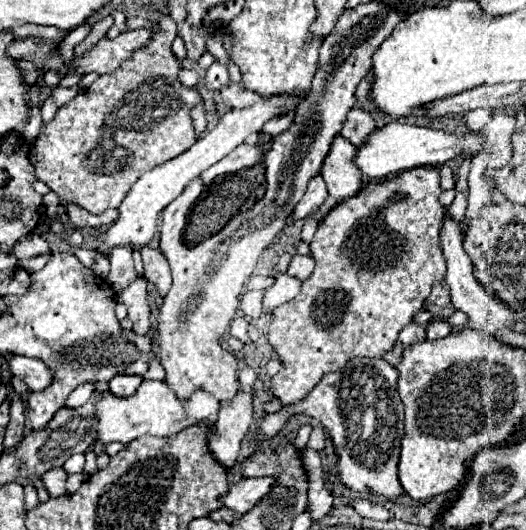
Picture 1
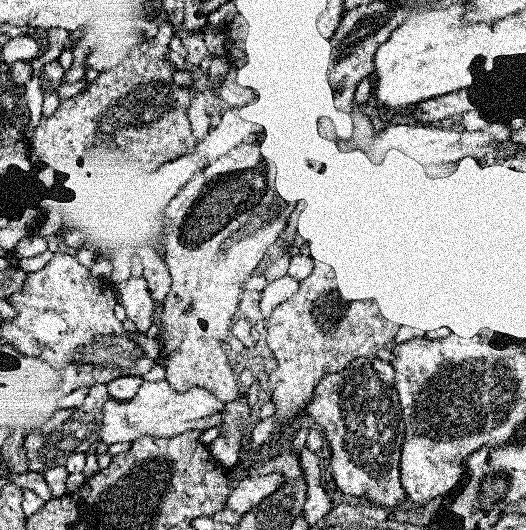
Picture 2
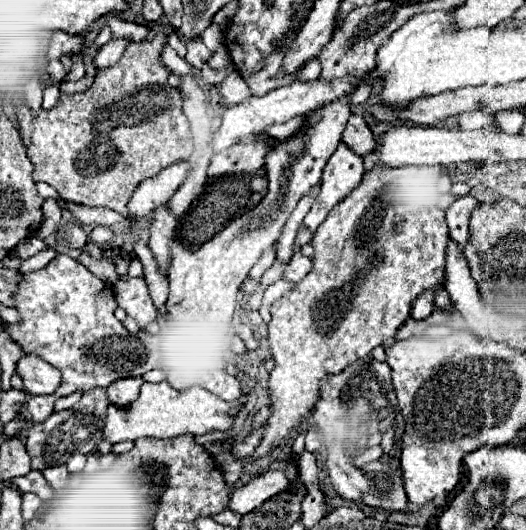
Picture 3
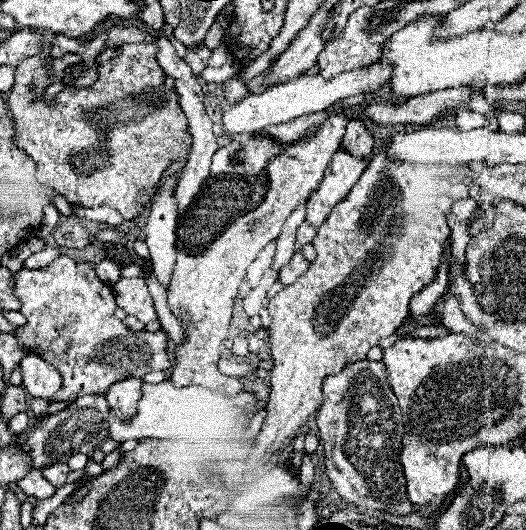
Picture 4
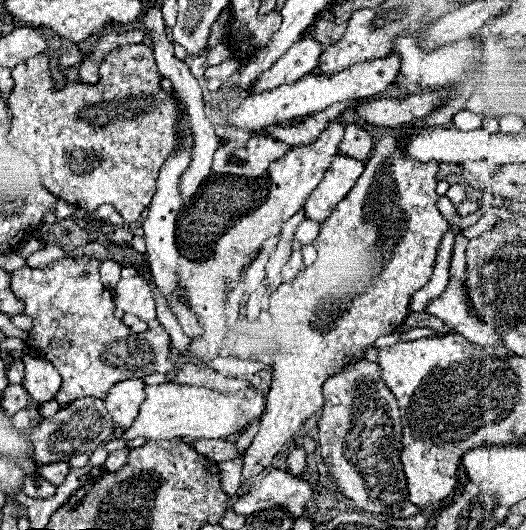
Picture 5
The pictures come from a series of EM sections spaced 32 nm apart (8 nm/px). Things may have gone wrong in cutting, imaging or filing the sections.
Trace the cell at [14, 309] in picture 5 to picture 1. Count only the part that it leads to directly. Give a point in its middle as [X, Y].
[14, 282]

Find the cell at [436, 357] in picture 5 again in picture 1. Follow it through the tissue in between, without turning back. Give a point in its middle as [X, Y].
[468, 392]

